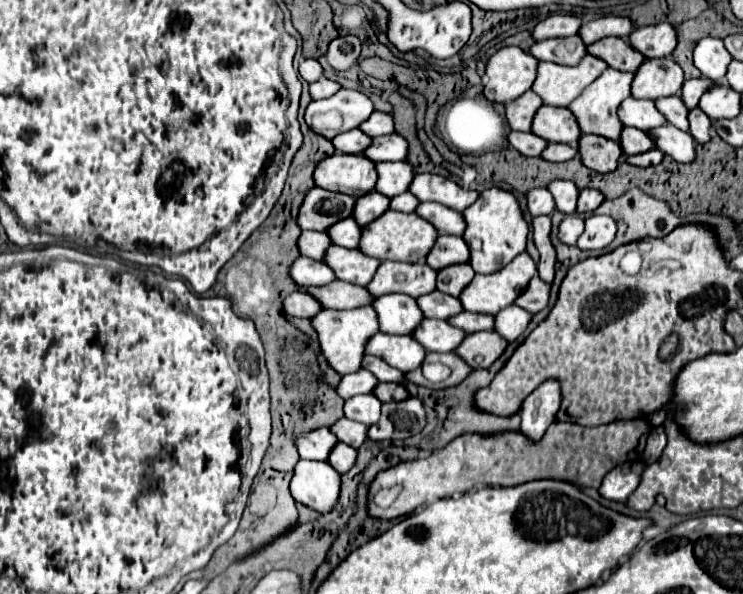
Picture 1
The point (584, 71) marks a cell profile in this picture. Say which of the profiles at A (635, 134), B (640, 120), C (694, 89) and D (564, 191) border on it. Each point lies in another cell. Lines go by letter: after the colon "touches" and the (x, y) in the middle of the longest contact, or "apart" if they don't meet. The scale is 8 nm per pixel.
A: apart
B: apart
C: apart
D: apart

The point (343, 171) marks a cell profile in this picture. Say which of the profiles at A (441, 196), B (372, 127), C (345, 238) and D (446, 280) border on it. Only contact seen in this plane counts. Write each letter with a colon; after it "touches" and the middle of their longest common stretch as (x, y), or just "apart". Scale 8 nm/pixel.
A: apart
B: apart
C: apart
D: apart

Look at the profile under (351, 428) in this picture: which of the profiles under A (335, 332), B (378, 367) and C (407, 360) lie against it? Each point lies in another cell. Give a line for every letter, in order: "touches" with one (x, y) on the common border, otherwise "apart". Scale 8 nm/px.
A: apart
B: apart
C: apart

